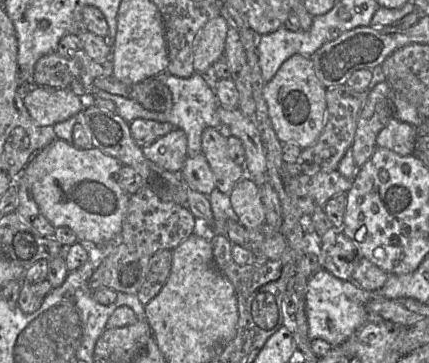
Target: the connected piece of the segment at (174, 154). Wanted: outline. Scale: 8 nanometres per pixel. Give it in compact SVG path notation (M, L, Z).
M173 128L166 135L141 149L144 157L160 168L179 173L188 157L187 136L182 129Z

